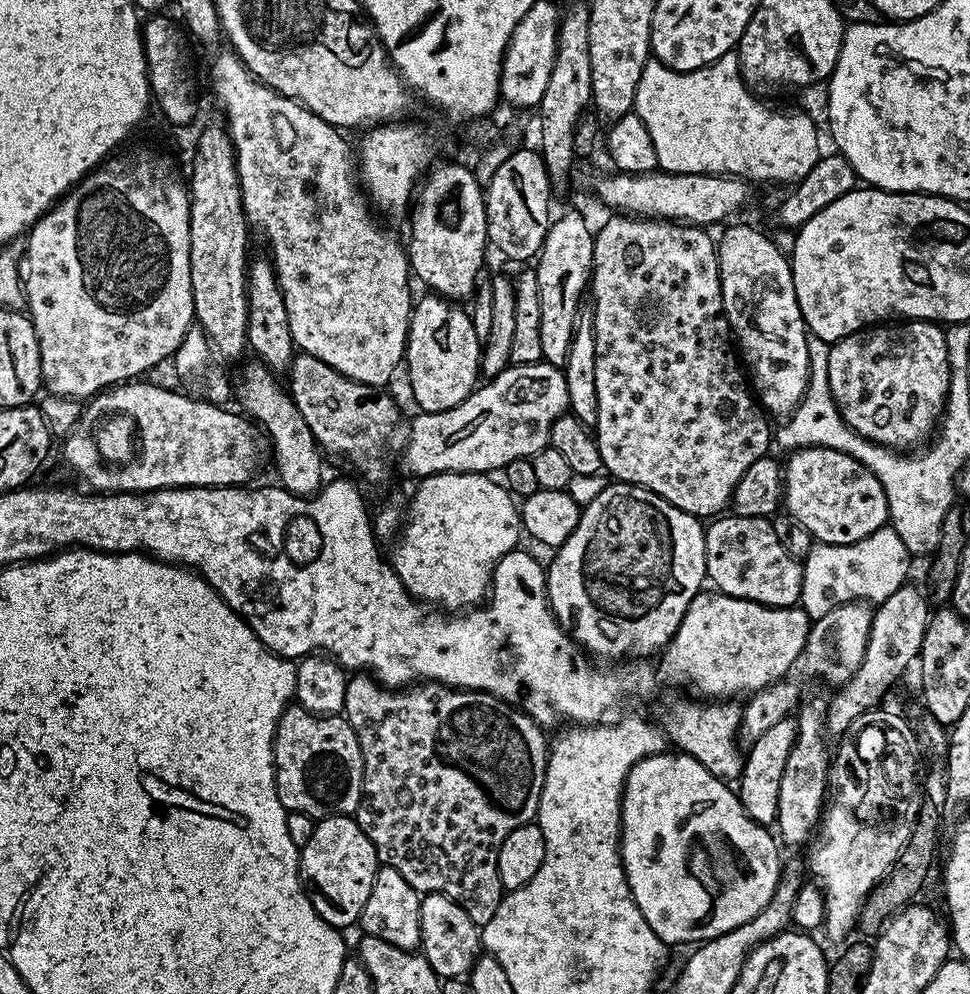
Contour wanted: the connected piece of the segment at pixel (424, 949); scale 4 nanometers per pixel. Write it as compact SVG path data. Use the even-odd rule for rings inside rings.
M429 892L420 898L420 947L419 951L426 958L426 962L435 970L441 978L464 978L472 970L472 963L477 956L481 955L482 945L480 942L481 925L474 923L470 914L458 906L450 898L446 898L437 892Z

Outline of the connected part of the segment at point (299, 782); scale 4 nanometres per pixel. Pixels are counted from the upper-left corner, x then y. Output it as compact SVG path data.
M299 706L285 708L276 727L274 741L276 789L282 806L288 812L301 812L313 818L347 816L355 813L364 794L364 763L358 738L343 715L316 716Z

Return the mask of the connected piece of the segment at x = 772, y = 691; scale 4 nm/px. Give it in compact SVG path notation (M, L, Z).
M853 602L839 604L834 610L830 610L830 614L822 614L822 618L811 621L804 648L800 657L793 662L790 675L747 697L748 705L743 705L740 713L739 739L743 743L745 740L745 745L750 746L758 738L762 738L762 734L766 734L766 730L770 730L774 722L785 719L789 715L788 711L795 706L796 699L800 696L800 687L807 682L808 676L812 680L833 680L836 686L847 684L866 654L872 613L873 609L867 603Z

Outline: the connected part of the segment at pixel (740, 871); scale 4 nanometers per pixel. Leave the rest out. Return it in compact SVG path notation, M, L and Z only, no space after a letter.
M665 750L654 756L648 756L646 759L638 761L628 771L628 777L624 783L624 796L620 799L620 861L624 864L624 873L628 879L630 894L634 898L638 910L642 910L642 918L646 918L646 922L650 922L650 930L654 930L654 934L658 934L658 938L663 940L665 945L692 943L695 945L697 942L718 938L746 922L750 922L750 918L757 916L772 901L772 895L782 875L782 867L780 868L781 845L778 843L777 837L765 825L750 819L740 802L739 795L733 789L731 792L728 789L731 787L725 781L710 774L710 770L706 770L706 766L702 766L702 762L698 762L693 756L688 756L679 750L672 751L673 753L671 751Z

